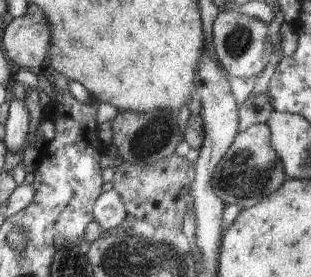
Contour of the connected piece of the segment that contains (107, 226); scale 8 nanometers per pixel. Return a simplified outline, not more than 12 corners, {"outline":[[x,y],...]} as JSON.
{"outline":[[102,192],[94,203],[94,220],[107,233],[127,217],[121,196]]}

